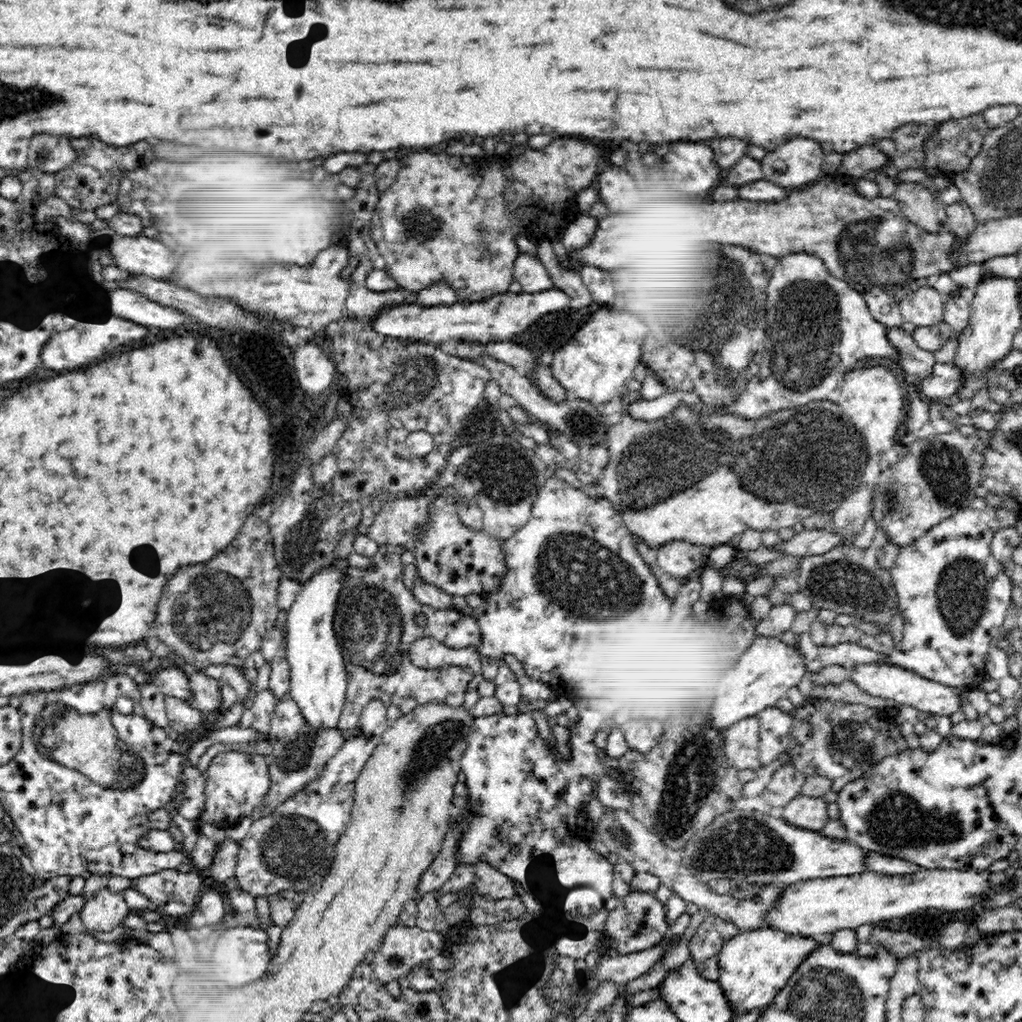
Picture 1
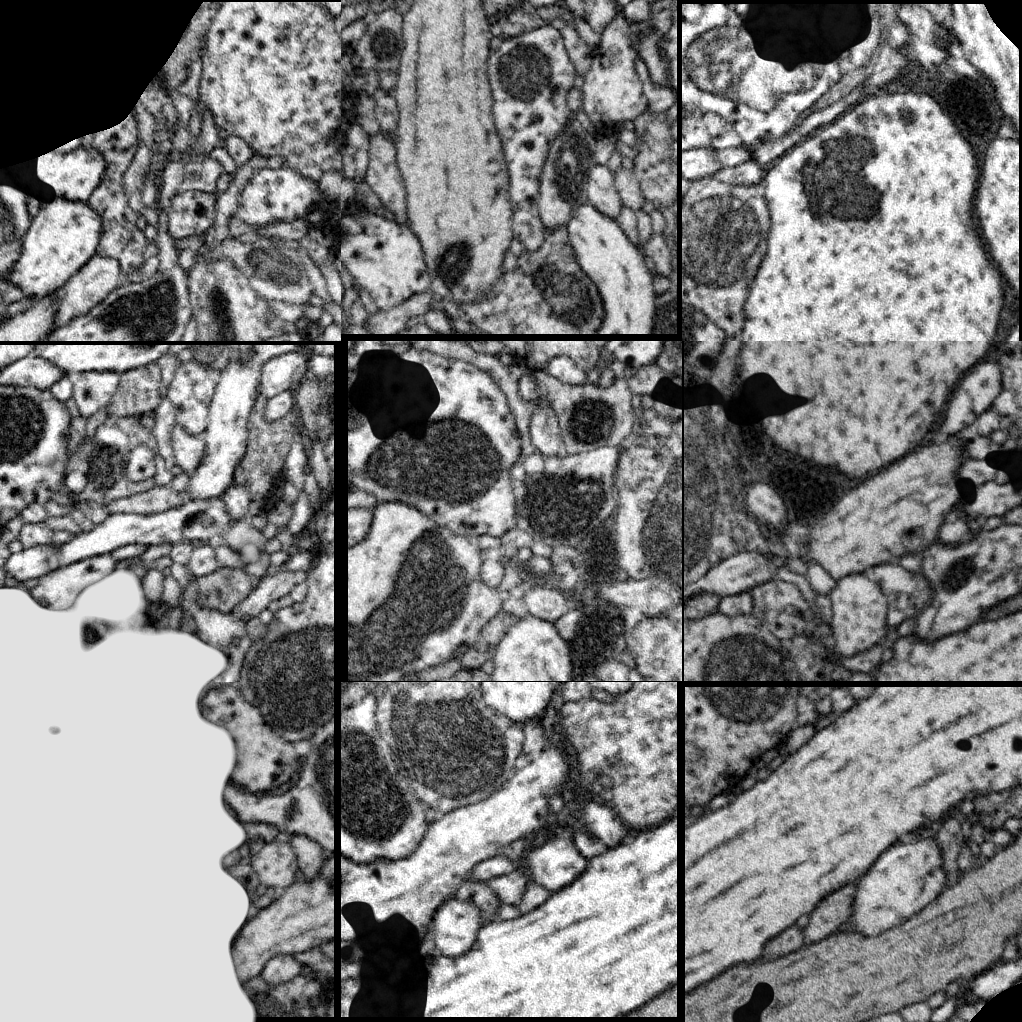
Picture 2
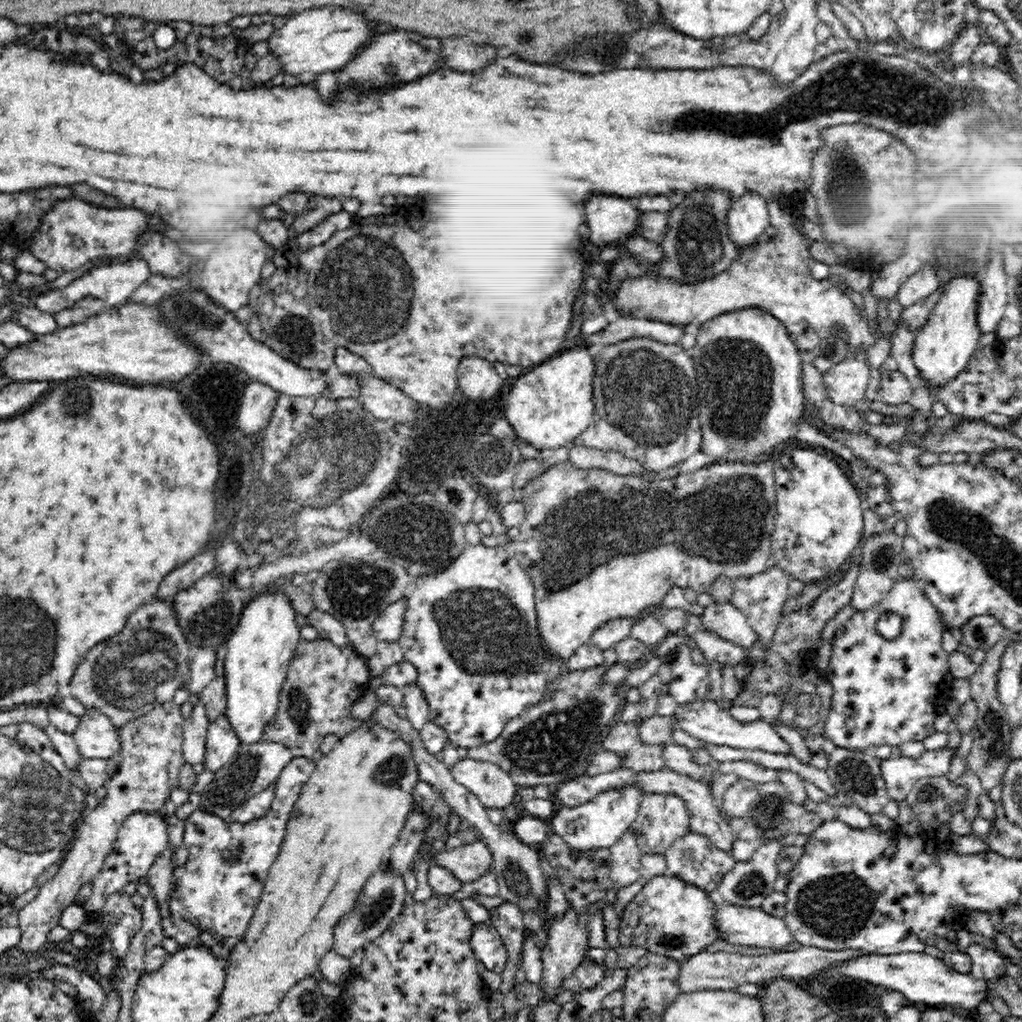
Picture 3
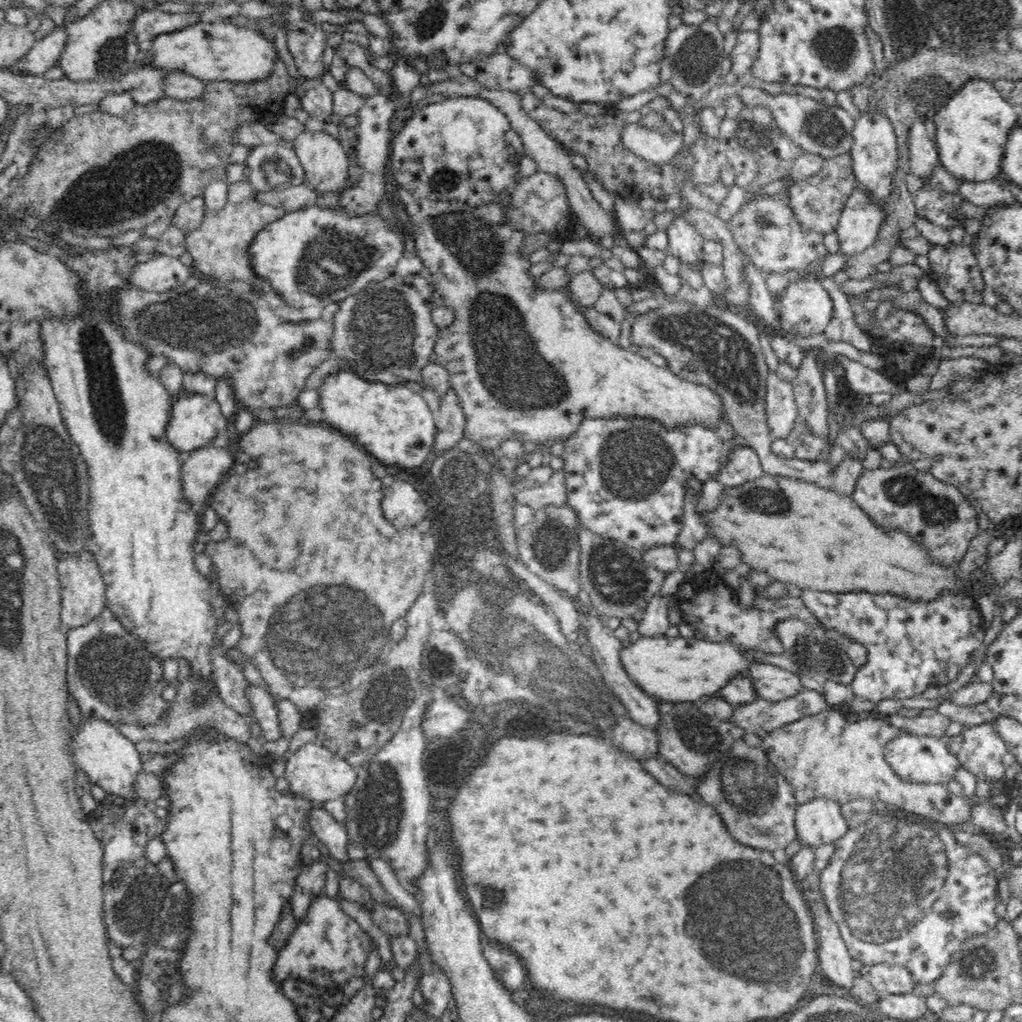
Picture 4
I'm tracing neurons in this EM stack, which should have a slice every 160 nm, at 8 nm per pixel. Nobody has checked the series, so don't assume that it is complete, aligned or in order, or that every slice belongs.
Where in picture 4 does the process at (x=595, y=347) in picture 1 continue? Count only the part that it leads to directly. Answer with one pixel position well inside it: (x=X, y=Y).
(x=395, y=424)

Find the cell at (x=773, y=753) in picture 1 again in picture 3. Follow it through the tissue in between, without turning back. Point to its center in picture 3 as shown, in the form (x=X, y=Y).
(x=678, y=758)

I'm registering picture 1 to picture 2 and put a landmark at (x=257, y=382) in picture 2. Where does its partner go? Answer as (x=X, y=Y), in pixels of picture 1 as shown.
(x=677, y=730)

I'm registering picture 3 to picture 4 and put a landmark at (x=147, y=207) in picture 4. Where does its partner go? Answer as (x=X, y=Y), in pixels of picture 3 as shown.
(x=824, y=200)

